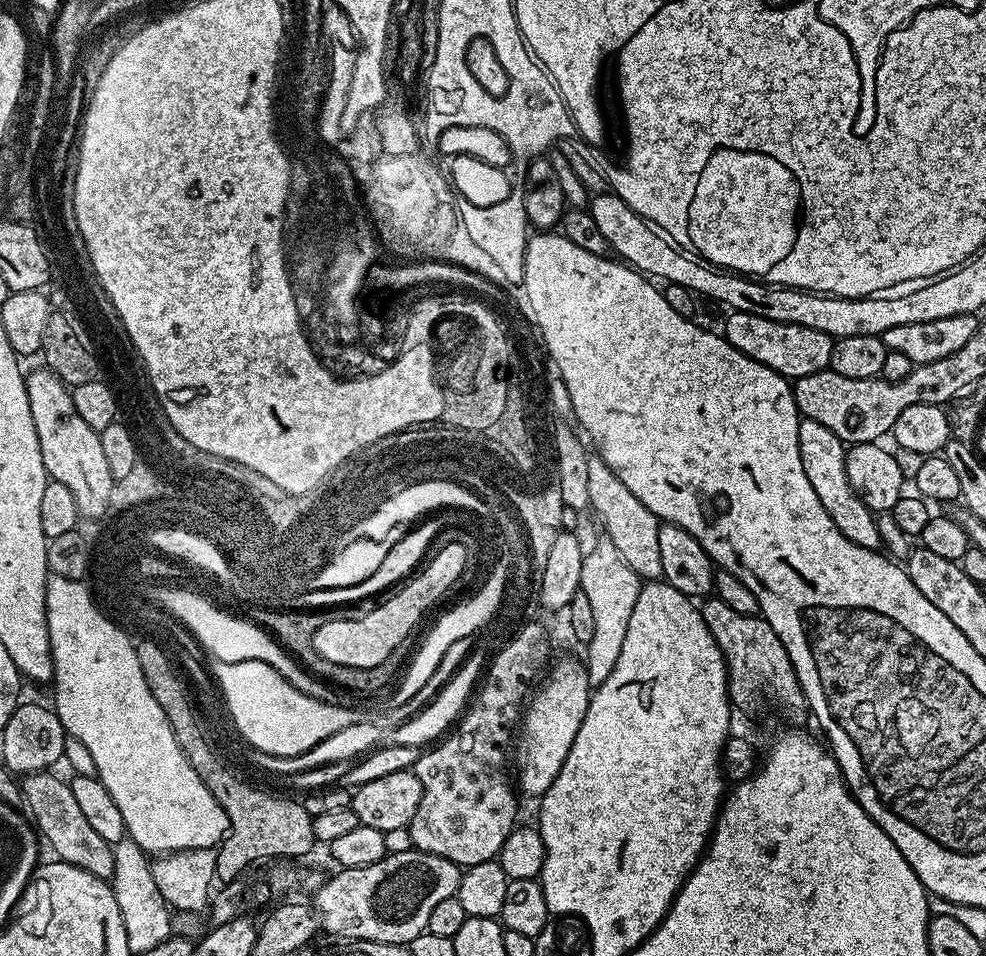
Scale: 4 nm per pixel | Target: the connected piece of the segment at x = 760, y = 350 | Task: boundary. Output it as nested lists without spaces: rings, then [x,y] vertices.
[[[735,310],[727,313],[728,321],[722,327],[722,335],[742,354],[770,366],[778,374],[795,378],[825,371],[830,365],[830,354],[834,343],[833,337],[822,330],[807,328],[801,324],[787,324],[781,320],[762,318],[758,314],[738,312]]]

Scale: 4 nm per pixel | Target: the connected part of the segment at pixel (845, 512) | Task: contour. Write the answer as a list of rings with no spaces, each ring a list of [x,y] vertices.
[[[801,419],[798,426],[798,454],[802,454],[802,470],[806,470],[806,478],[810,486],[814,486],[814,494],[818,494],[818,502],[822,502],[822,506],[826,506],[826,514],[834,518],[834,526],[838,526],[838,530],[842,530],[850,542],[863,548],[879,549],[881,541],[876,525],[877,517],[850,486],[844,441],[838,438],[838,434],[834,434],[834,430],[813,420]]]

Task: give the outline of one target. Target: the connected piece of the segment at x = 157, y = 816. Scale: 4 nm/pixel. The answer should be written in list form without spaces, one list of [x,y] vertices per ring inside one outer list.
[[[49,575],[46,582],[46,626],[48,627],[50,650],[52,651],[51,683],[56,684],[54,709],[61,720],[64,731],[69,737],[82,742],[83,746],[90,750],[90,755],[94,758],[96,775],[100,777],[101,782],[106,786],[106,790],[110,790],[110,798],[114,798],[118,810],[122,810],[127,837],[136,842],[142,851],[147,854],[167,854],[169,852],[181,852],[182,850],[194,850],[195,848],[216,848],[229,833],[226,810],[222,810],[222,806],[216,801],[214,794],[210,794],[210,790],[204,785],[202,778],[186,758],[182,746],[174,738],[174,730],[170,726],[166,714],[162,714],[162,706],[158,706],[154,694],[150,694],[150,686],[146,686],[146,678],[142,678],[142,666],[138,666],[138,662],[134,658],[130,658],[128,643],[122,642],[122,638],[118,637],[116,631],[108,628],[108,624],[104,624],[104,620],[100,620],[100,616],[96,616],[96,608],[92,608],[91,605],[87,604],[87,598],[88,596],[84,596],[78,586],[73,585],[70,578]]]

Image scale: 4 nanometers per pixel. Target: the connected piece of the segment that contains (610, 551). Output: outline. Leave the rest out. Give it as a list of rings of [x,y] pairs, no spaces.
[[[607,538],[601,541],[584,555],[581,591],[589,599],[594,618],[594,632],[585,647],[584,665],[587,670],[588,684],[595,688],[609,677],[621,654],[623,639],[626,636],[627,623],[634,612],[634,605],[642,587],[642,580],[622,559],[616,546]]]

